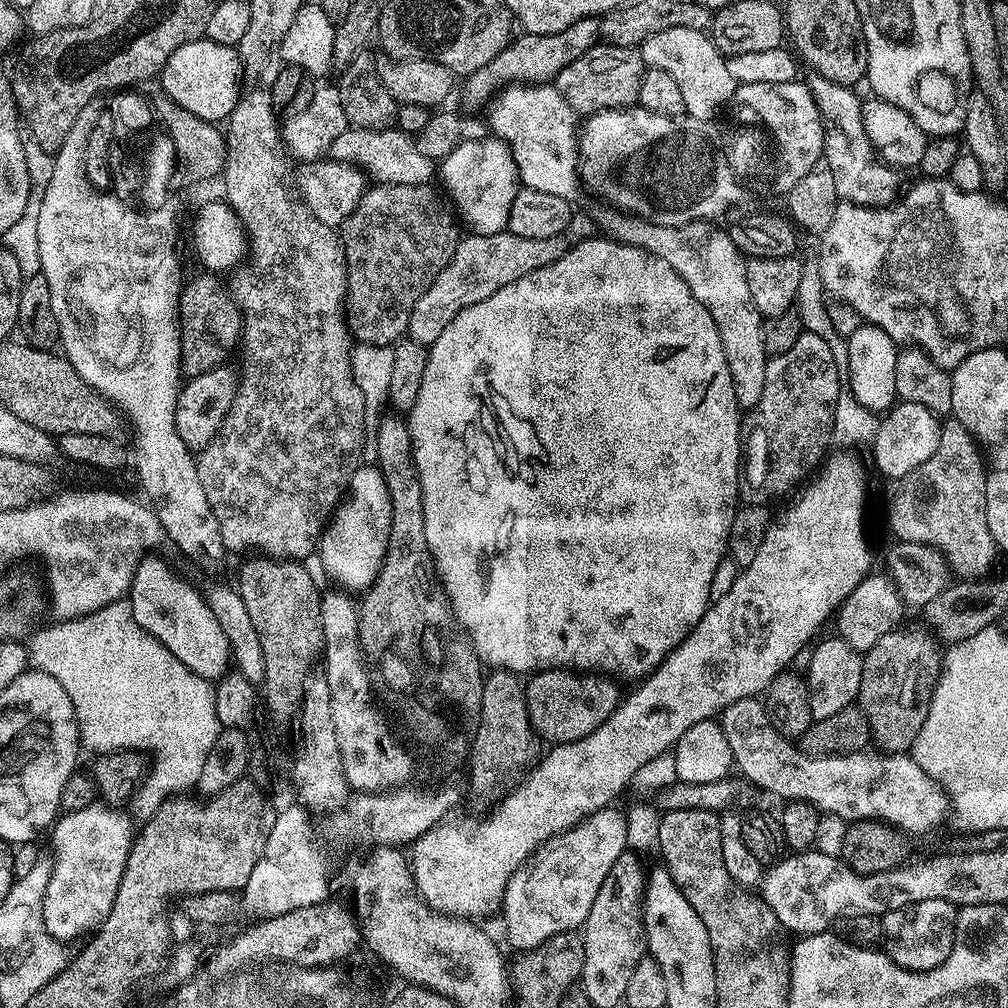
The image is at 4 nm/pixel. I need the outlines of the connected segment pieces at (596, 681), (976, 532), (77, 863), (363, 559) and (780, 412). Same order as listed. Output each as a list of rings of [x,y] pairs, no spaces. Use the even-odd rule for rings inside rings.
[[[546,668],[535,673],[529,679],[532,681],[524,684],[524,697],[532,728],[541,741],[569,744],[598,730],[622,699],[622,691],[611,679],[615,680],[608,674],[581,674],[570,668]]]
[[[955,418],[943,421],[938,438],[938,450],[922,462],[903,480],[895,485],[896,493],[892,496],[892,505],[888,508],[888,524],[896,535],[897,541],[905,544],[931,544],[938,549],[948,561],[951,569],[960,578],[984,578],[993,571],[992,563],[998,557],[998,549],[990,534],[986,522],[986,461],[980,445]]]
[[[97,802],[86,806],[86,810],[64,812],[51,825],[52,860],[50,859],[50,871],[44,887],[44,901],[41,910],[44,929],[53,939],[67,942],[66,940],[76,940],[79,936],[87,937],[96,932],[110,914],[115,895],[118,894],[118,886],[122,882],[122,874],[126,870],[126,858],[132,849],[134,839],[132,824],[134,825],[133,817],[127,811]]]
[[[375,466],[357,467],[348,479],[346,495],[336,505],[336,511],[320,534],[318,557],[325,574],[342,583],[339,585],[345,589],[367,589],[382,566],[389,532],[390,502],[380,469]]]
[[[804,331],[798,342],[794,342],[794,346],[786,350],[786,354],[778,354],[769,359],[766,366],[766,386],[762,386],[762,398],[754,409],[756,421],[752,424],[752,433],[749,436],[747,433],[746,436],[742,496],[747,503],[767,505],[768,500],[786,495],[795,484],[803,485],[821,467],[825,459],[824,451],[827,450],[828,443],[831,445],[834,440],[834,410],[840,407],[841,391],[842,382],[838,378],[830,344],[818,334]]]

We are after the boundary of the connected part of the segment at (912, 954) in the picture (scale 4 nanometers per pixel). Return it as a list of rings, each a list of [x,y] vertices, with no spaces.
[[[923,900],[898,910],[884,913],[883,951],[908,974],[923,974],[942,966],[954,946],[957,905],[945,900]]]

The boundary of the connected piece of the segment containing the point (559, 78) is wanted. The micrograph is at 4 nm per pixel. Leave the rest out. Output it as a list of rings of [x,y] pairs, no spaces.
[[[597,42],[588,55],[578,58],[578,62],[570,62],[566,70],[556,75],[554,86],[577,114],[604,112],[607,108],[630,108],[638,101],[645,67],[636,48]]]

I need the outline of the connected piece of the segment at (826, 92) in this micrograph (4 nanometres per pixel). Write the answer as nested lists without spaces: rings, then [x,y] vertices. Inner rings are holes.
[[[812,74],[809,77],[806,83],[824,124],[822,160],[834,174],[837,197],[850,204],[865,204],[867,208],[882,208],[892,203],[901,191],[901,173],[884,163],[878,155],[877,145],[870,142],[862,122],[861,97],[856,97],[851,87],[830,82],[825,76]]]

